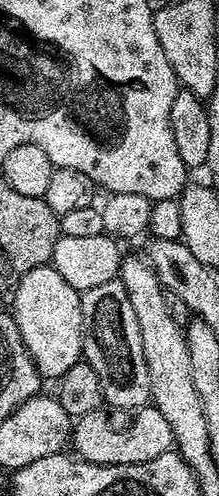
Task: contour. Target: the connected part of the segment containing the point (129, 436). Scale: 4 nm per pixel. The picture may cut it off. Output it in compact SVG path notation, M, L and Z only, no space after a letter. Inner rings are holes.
M156 407L141 408L135 413L129 428L115 428L108 421L109 413L101 410L91 412L79 417L75 421L70 437L70 444L75 455L86 462L105 464L106 466L126 466L127 464L141 464L150 462L150 458L158 458L158 454L166 454L173 451L174 441L170 422L162 418L162 414Z

